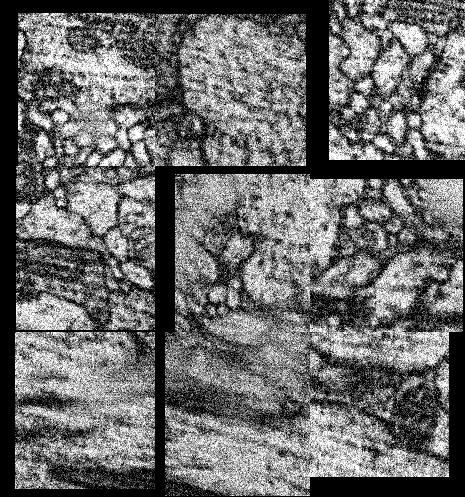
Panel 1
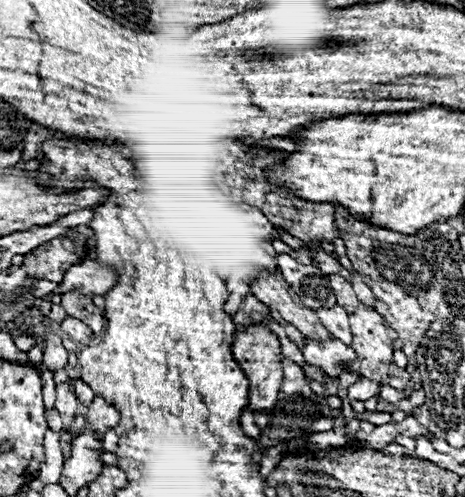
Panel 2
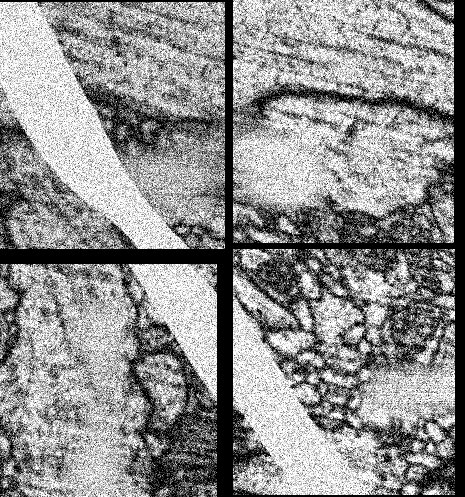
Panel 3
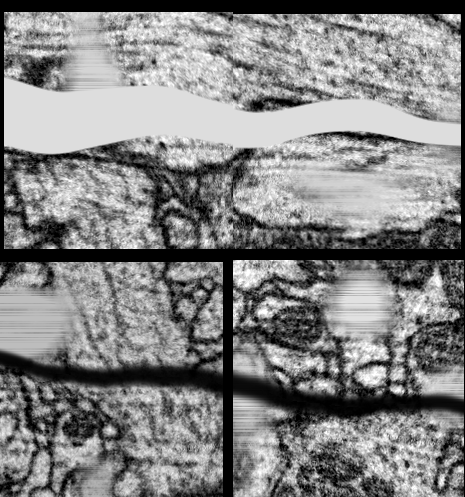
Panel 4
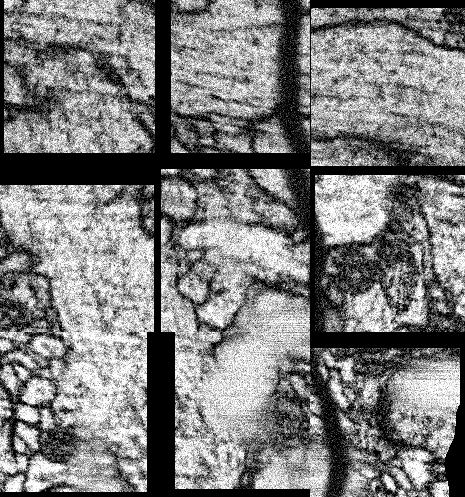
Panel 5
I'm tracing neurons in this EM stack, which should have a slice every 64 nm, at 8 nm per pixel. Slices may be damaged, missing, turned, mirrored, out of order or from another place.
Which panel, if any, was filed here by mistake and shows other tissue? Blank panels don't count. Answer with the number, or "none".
none

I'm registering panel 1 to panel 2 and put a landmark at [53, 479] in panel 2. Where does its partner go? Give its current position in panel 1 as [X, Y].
[412, 54]

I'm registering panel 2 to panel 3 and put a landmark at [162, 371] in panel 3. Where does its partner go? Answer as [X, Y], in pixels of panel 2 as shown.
[257, 348]

